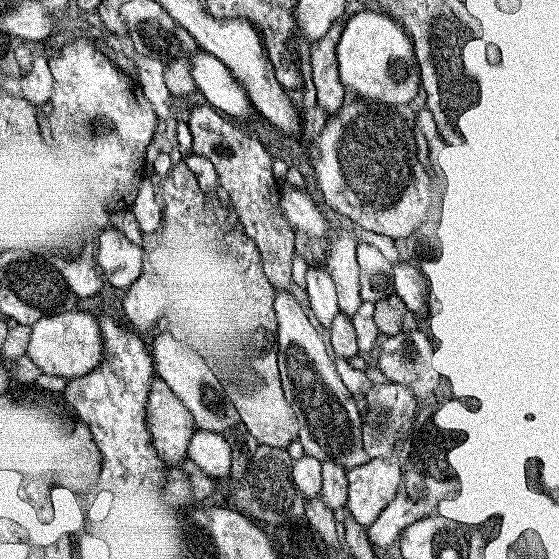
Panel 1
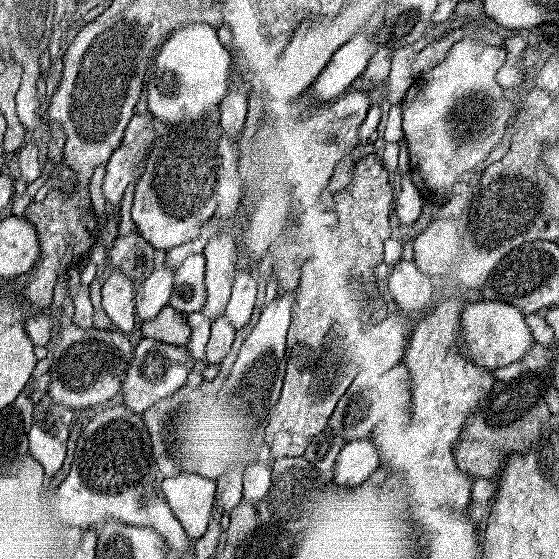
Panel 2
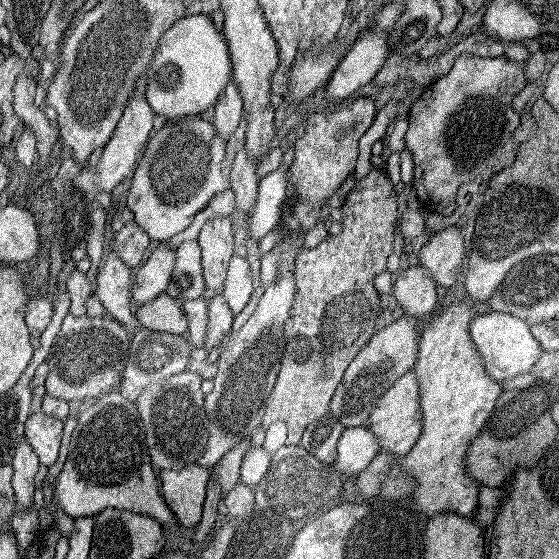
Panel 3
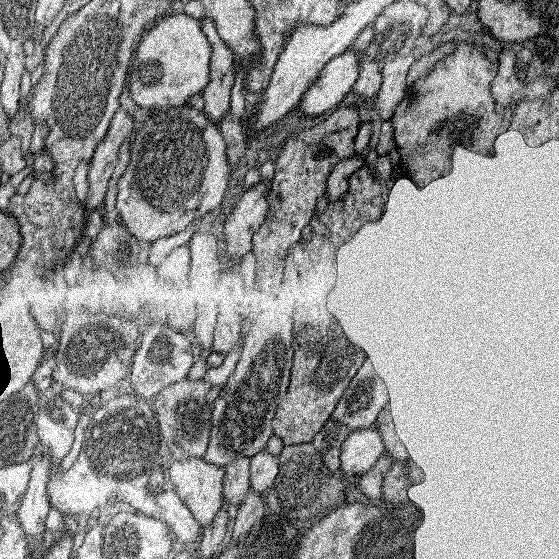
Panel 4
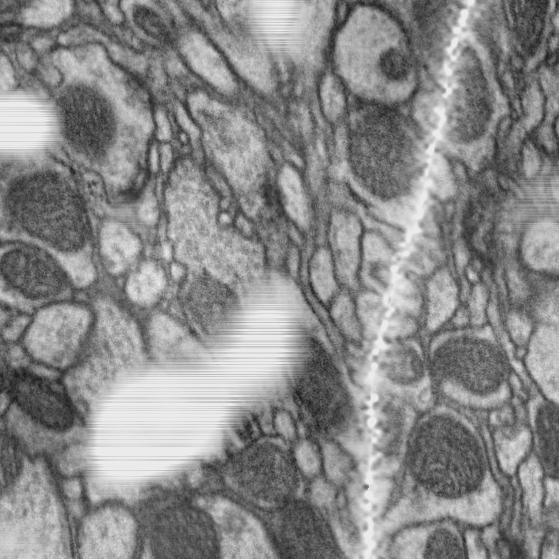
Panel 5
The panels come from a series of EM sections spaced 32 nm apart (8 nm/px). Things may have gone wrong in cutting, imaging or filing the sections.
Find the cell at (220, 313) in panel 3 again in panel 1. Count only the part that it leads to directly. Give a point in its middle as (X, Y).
(343, 336)

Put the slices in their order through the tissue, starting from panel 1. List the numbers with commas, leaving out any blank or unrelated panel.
1, 4, 2, 5, 3

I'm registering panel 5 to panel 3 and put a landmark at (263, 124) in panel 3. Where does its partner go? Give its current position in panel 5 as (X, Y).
(297, 114)

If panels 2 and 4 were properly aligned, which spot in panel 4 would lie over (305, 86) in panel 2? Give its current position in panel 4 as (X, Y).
(298, 98)

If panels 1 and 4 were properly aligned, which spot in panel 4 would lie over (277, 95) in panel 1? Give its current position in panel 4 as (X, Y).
(269, 97)

